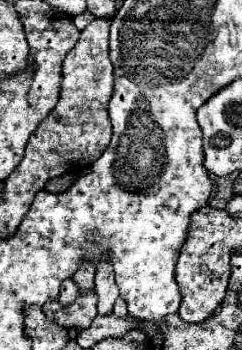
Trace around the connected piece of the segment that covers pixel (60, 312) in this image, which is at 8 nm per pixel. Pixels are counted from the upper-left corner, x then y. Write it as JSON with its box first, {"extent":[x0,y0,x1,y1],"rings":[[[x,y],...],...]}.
{"extent":[43,291,97,331],"rings":[[[89,291],[89,293],[79,293],[77,301],[71,307],[61,307],[59,301],[53,301],[53,303],[47,303],[43,311],[55,323],[63,327],[75,327],[75,331],[81,331],[89,327],[91,319],[97,315],[95,301],[97,301],[95,291]]]}

